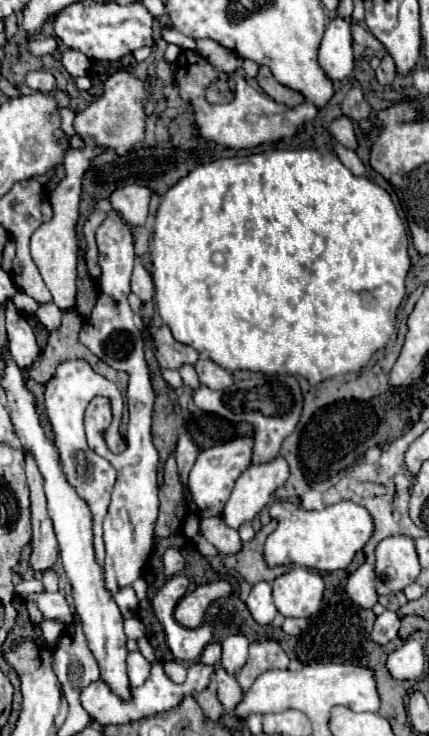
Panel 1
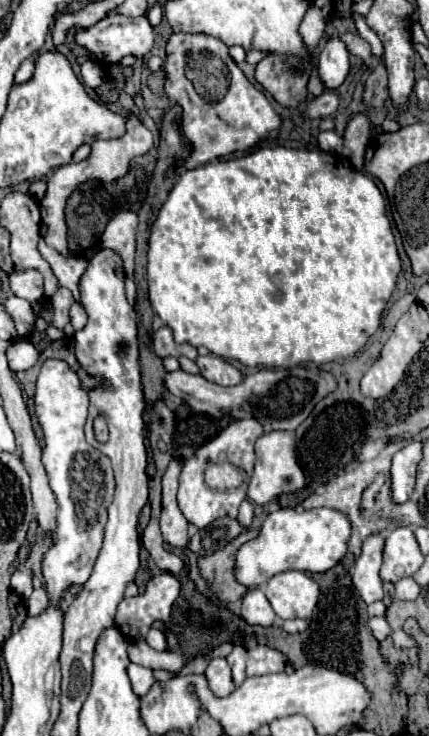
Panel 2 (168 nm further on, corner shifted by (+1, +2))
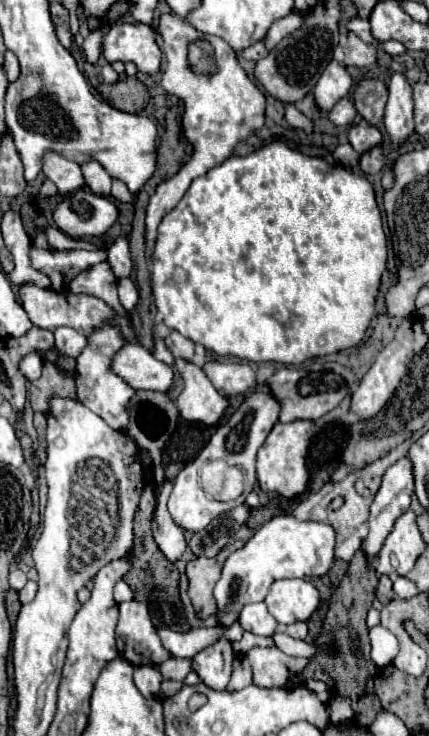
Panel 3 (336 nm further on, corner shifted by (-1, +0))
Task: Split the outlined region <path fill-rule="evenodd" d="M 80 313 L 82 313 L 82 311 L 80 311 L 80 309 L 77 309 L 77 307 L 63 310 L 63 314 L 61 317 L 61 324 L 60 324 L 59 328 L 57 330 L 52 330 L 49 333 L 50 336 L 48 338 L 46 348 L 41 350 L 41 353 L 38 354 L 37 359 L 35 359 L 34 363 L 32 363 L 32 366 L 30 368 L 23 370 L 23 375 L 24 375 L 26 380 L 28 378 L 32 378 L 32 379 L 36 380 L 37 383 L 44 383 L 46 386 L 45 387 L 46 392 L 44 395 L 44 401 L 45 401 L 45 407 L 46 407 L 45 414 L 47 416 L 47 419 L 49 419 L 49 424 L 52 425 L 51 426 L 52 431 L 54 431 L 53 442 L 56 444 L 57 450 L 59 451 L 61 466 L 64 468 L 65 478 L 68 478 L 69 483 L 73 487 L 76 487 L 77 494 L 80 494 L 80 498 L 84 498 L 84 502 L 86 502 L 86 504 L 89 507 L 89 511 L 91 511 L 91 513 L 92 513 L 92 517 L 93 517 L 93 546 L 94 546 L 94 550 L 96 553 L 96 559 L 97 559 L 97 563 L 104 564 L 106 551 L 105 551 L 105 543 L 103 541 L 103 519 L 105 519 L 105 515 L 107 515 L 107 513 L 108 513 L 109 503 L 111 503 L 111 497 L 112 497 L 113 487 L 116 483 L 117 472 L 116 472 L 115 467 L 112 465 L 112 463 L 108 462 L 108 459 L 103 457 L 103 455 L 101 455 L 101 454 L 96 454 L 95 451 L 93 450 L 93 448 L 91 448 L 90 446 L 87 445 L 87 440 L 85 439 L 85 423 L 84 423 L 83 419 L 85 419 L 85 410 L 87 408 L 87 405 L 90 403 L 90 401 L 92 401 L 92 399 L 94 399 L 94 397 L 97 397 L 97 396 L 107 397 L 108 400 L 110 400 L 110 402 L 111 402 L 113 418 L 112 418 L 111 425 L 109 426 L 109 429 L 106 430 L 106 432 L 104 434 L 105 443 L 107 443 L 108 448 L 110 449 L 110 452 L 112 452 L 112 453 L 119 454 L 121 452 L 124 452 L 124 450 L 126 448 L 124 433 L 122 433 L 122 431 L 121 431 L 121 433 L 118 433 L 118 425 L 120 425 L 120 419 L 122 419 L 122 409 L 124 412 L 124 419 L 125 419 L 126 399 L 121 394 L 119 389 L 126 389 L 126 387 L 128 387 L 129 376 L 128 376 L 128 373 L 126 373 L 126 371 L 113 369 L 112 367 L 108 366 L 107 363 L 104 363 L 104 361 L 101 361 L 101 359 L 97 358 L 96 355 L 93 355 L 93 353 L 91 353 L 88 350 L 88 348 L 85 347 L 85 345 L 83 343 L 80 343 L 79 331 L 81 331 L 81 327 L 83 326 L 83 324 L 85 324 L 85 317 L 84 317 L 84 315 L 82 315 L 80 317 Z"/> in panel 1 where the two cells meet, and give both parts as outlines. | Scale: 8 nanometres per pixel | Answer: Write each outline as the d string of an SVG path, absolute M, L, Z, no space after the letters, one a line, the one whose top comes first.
M77 307L63 310L61 324L57 330L52 330L49 333L50 336L46 348L41 350L41 353L38 354L37 359L35 359L30 368L23 370L25 379L32 378L36 380L37 383L48 383L48 380L54 376L56 368L60 363L68 360L83 359L83 361L90 364L90 367L94 369L95 373L99 373L105 379L113 381L118 389L126 389L129 380L128 373L108 366L107 363L104 363L104 361L101 361L96 355L93 355L83 343L80 343L79 331L81 331L81 327L85 324L85 317L84 315L80 317L80 313L82 313L82 311L77 309Z
M83 359L68 360L68 361L64 361L63 363L60 363L60 365L58 365L58 367L56 368L56 372L54 373L54 376L52 376L52 378L50 378L48 380L48 383L45 383L45 386L46 386L45 387L46 392L44 395L44 401L45 401L45 407L46 407L45 414L47 416L47 419L49 419L49 424L52 425L51 426L52 431L54 431L53 442L56 444L57 450L59 451L61 466L64 468L65 478L68 478L69 483L73 487L76 487L77 494L80 494L80 498L84 498L84 502L86 502L86 504L89 507L89 511L91 511L91 513L92 513L93 546L94 546L94 550L96 553L96 559L97 559L97 563L104 564L106 551L105 551L105 543L103 541L103 519L105 519L105 515L107 515L107 513L108 513L109 503L111 503L111 497L112 497L113 487L116 483L117 472L116 472L115 467L112 465L112 463L108 462L108 459L103 457L103 455L101 455L101 454L96 454L95 451L93 450L93 448L91 448L90 446L87 445L87 440L85 439L85 423L84 423L83 419L85 419L85 410L87 408L87 405L90 403L90 401L92 401L92 399L94 399L94 397L97 397L97 396L107 397L108 400L110 400L110 402L111 402L113 418L112 418L111 425L109 426L109 429L106 430L106 432L104 434L105 443L107 443L108 448L110 449L110 452L112 452L112 453L119 454L121 452L124 452L124 450L126 448L124 433L122 433L122 431L121 431L121 433L118 433L118 425L120 425L120 419L122 419L122 409L124 412L124 419L125 419L126 399L121 394L120 390L118 389L118 387L116 386L116 384L113 381L109 381L108 379L105 379L104 377L102 377L102 375L100 375L99 373L95 373L94 369L92 369L92 367L90 367L90 364L88 364L88 362L86 362L86 361L83 361Z

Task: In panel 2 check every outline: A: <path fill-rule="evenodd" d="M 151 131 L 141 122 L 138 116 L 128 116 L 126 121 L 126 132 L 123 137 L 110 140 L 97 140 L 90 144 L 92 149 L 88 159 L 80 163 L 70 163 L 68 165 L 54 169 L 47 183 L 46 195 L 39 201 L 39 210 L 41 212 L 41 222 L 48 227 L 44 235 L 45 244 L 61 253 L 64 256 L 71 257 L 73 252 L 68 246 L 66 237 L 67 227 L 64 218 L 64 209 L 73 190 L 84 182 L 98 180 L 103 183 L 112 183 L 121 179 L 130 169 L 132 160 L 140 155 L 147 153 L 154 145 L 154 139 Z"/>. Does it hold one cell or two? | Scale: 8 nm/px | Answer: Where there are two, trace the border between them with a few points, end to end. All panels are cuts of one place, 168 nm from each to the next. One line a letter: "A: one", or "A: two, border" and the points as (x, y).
A: one

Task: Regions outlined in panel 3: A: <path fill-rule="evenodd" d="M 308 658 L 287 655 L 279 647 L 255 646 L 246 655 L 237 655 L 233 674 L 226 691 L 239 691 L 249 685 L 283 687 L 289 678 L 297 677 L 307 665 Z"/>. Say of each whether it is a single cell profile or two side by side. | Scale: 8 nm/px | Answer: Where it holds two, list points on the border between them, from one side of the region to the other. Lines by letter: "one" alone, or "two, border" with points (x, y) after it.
A: two, border (246, 655), (245, 657), (251, 668), (252, 683)

